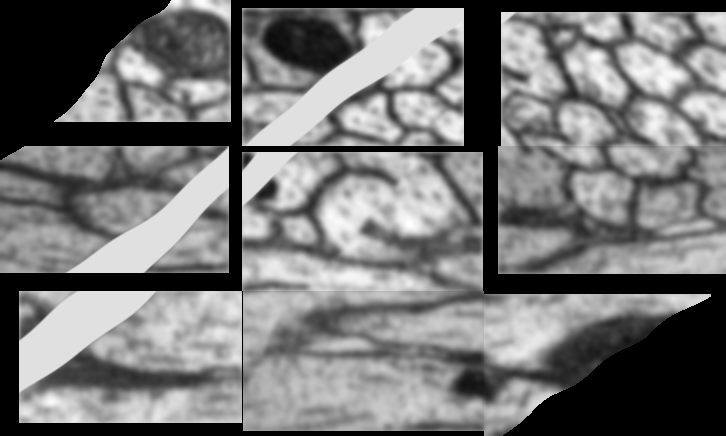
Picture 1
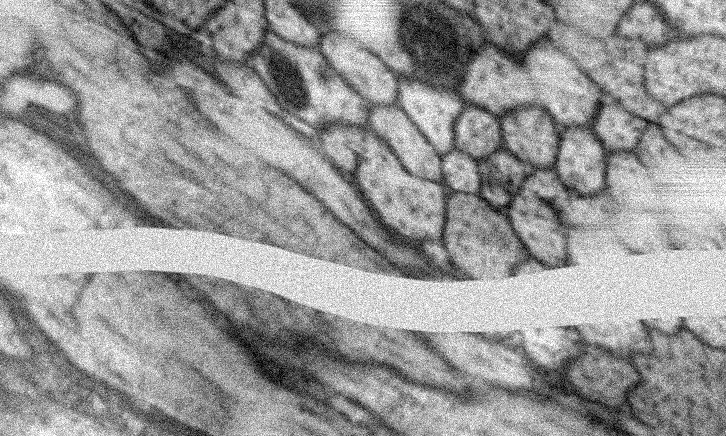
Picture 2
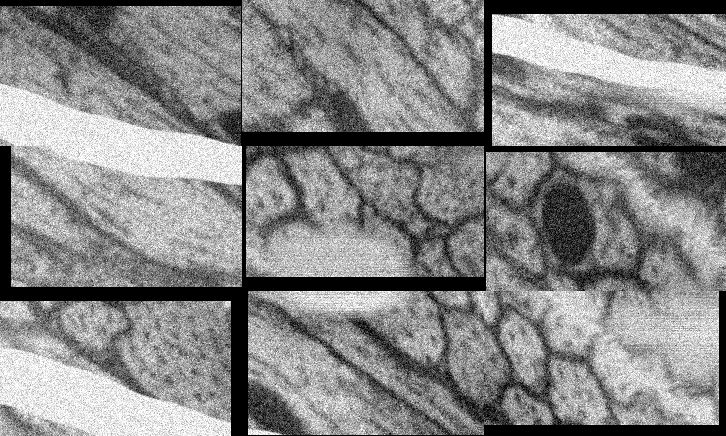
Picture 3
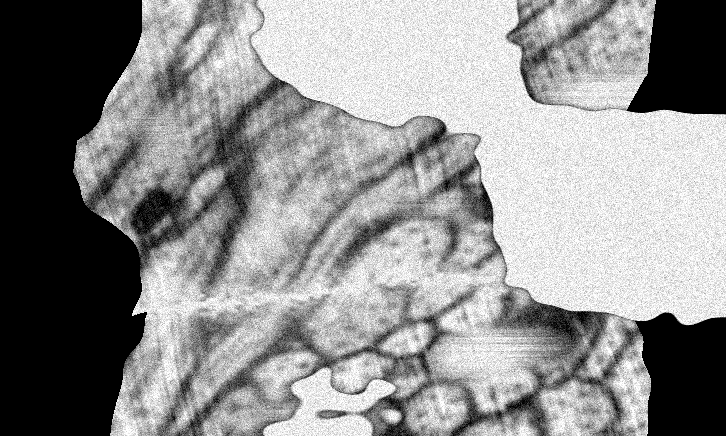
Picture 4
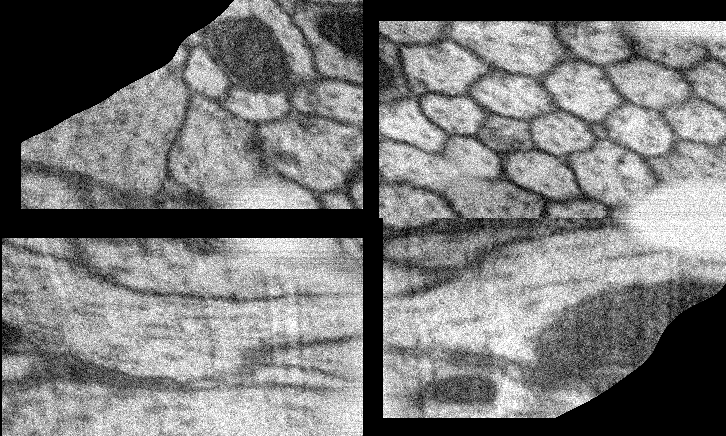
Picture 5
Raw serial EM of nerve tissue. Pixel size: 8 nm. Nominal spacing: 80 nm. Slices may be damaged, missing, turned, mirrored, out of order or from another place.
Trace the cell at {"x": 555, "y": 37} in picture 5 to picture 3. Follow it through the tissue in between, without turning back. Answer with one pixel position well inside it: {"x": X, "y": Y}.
{"x": 327, "y": 195}

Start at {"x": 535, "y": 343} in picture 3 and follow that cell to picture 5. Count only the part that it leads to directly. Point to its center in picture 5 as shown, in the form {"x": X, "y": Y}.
{"x": 553, "y": 176}

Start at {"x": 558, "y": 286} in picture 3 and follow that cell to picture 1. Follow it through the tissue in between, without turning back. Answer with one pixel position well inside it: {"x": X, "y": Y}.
{"x": 299, "y": 228}

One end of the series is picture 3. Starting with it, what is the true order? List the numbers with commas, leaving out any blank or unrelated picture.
3, 4, 2, 1, 5

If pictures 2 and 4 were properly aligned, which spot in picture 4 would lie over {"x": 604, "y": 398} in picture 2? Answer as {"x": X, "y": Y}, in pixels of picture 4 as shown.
{"x": 202, "y": 426}

